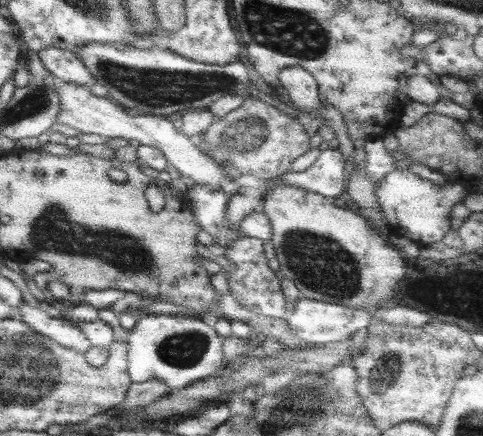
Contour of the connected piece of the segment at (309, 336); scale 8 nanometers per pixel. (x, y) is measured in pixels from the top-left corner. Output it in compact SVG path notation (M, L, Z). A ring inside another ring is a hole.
M300 297L292 305L291 314L285 319L289 326L289 334L307 342L307 344L327 344L327 342L337 342L345 340L351 334L356 334L361 328L369 324L369 312L363 312L365 309L347 308L338 304L327 304L309 298Z

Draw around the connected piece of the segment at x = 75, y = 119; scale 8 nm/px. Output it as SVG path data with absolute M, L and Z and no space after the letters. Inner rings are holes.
M63 83L61 87L55 89L57 98L59 98L59 112L55 117L57 124L65 124L69 128L75 128L80 134L97 134L103 138L123 138L123 140L137 140L140 145L151 146L155 150L161 151L165 157L166 164L172 166L180 175L180 177L187 177L193 180L195 185L211 185L221 189L232 189L236 186L235 179L229 179L225 174L225 170L221 170L219 163L215 162L209 155L203 154L201 148L192 139L183 136L176 128L173 127L172 122L166 120L161 115L147 115L139 114L130 116L125 112L121 105L117 104L109 97L99 97L93 95L89 86L73 85L73 83Z

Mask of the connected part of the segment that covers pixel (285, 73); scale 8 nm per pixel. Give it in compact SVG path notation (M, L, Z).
M285 67L277 73L278 87L282 88L288 102L293 104L295 108L301 109L301 111L317 111L320 104L320 98L318 95L317 82L313 80L313 76L301 67Z

